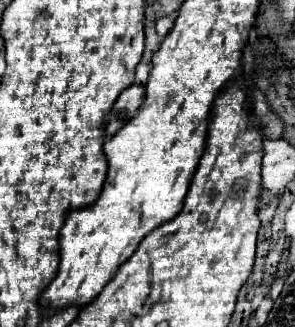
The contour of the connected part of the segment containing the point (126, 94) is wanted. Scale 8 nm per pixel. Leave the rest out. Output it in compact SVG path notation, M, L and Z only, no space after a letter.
M131 85L127 87L125 91L121 91L121 95L117 97L111 113L109 113L109 119L107 119L107 127L105 127L105 135L113 135L115 131L119 131L139 109L141 101L145 99L145 89L143 85Z

